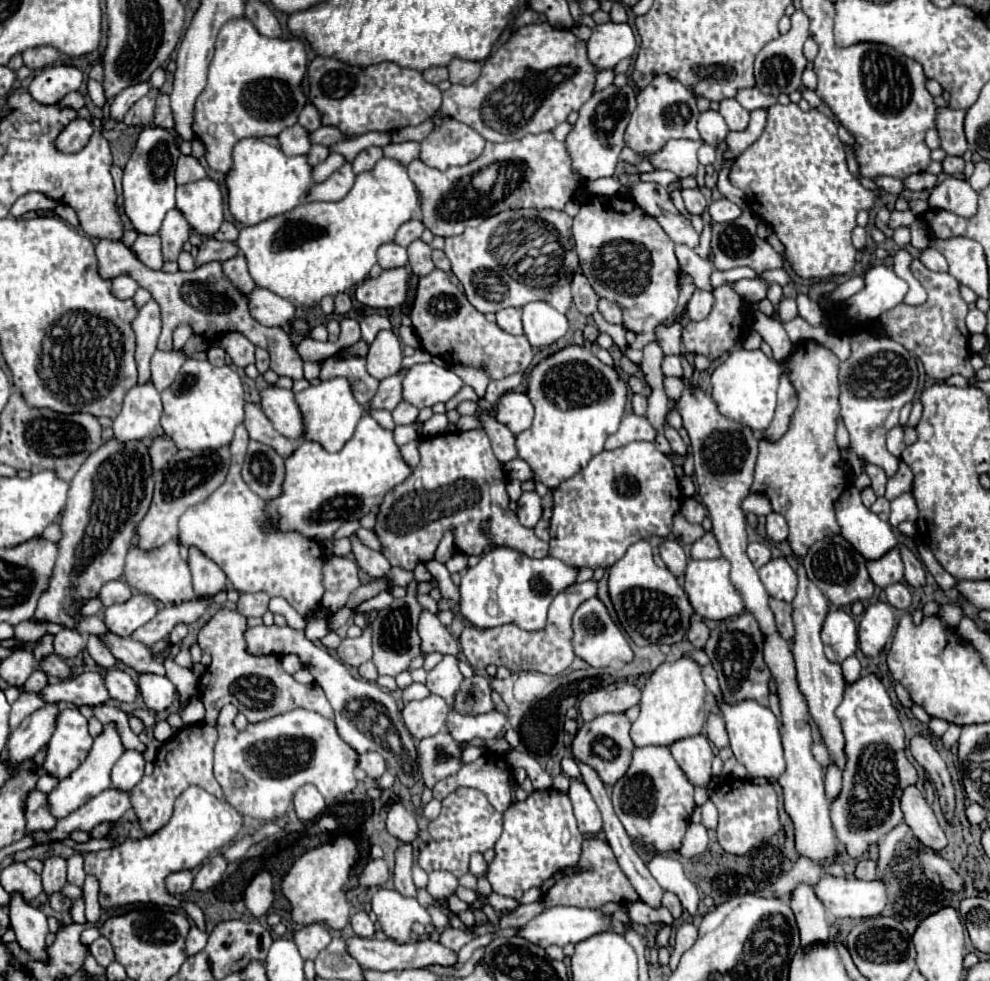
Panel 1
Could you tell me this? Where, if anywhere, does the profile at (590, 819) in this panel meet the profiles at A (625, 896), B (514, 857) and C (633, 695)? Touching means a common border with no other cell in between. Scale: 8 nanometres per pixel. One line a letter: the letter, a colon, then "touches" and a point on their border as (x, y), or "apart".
A: touches (592, 836)
B: touches (574, 815)
C: apart

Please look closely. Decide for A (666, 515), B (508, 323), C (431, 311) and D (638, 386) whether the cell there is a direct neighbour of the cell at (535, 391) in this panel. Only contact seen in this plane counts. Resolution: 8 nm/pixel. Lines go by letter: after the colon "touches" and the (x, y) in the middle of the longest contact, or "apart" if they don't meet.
A: touches (581, 468)
B: apart
C: touches (530, 367)
D: touches (628, 385)

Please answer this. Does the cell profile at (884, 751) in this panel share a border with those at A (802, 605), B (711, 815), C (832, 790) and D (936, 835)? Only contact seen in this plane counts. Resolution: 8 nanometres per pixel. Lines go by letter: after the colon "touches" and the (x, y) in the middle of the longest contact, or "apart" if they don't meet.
A: touches (841, 728)
B: apart
C: touches (841, 788)
D: touches (899, 801)

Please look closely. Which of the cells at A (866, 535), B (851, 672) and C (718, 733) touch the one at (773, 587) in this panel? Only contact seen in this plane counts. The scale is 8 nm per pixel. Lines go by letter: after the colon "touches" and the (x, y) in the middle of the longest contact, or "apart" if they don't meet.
A: apart
B: apart
C: apart

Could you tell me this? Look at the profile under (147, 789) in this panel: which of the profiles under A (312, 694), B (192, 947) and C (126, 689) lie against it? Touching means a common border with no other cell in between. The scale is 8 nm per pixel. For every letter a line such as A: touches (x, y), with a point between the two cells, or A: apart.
A: touches (208, 723)
B: apart
C: apart

